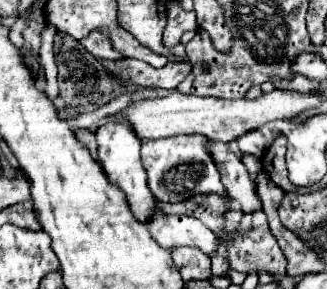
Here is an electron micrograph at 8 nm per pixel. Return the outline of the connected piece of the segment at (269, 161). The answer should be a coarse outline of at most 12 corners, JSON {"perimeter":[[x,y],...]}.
{"perimeter":[[280,135],[262,157],[262,169],[278,187],[296,191],[288,179],[284,155],[286,139]]}

